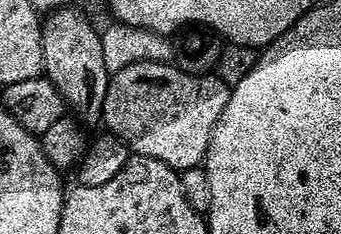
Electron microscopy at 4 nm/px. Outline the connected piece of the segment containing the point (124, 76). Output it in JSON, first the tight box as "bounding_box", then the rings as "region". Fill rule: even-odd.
{"bounding_box":[103,62,230,172],"region":[[[168,62],[127,64],[127,68],[112,71],[103,104],[103,122],[109,125],[106,126],[108,133],[122,138],[133,154],[163,160],[163,164],[180,172],[204,163],[211,132],[227,104],[230,89],[224,80],[212,73],[189,74],[180,66]]]}

